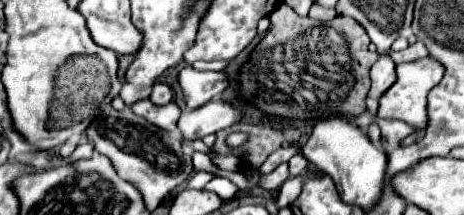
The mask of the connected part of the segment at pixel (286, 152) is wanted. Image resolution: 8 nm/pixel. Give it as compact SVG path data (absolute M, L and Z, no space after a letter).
M298 145L296 147L280 147L280 149L276 149L264 163L262 163L262 167L258 167L262 173L272 173L272 169L274 167L278 167L282 161L288 161L292 155L296 155L298 153Z

